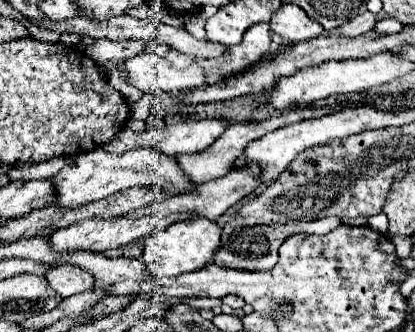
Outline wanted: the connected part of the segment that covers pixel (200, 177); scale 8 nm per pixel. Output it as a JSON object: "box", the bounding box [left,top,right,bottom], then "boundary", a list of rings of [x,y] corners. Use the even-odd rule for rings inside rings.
{"box":[175,108,329,184],"boundary":[[[301,108],[301,110],[289,110],[289,112],[283,112],[281,116],[273,116],[273,118],[267,118],[263,122],[247,122],[247,124],[233,124],[229,126],[207,150],[203,152],[197,152],[197,154],[179,154],[175,156],[179,168],[183,170],[185,178],[195,182],[195,184],[201,184],[201,182],[209,182],[209,180],[215,180],[219,176],[223,176],[225,172],[229,172],[229,168],[233,166],[233,162],[243,154],[247,142],[251,140],[259,140],[261,136],[273,132],[273,130],[279,130],[279,128],[285,128],[293,122],[301,122],[301,120],[311,120],[311,118],[321,118],[323,114],[327,114],[329,108]]]}

